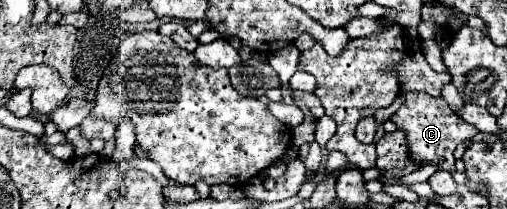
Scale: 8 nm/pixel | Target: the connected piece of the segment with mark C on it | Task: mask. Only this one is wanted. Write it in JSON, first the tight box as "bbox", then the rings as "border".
{"bbox":[390,91,478,171],"border":[[[422,91],[406,93],[404,103],[400,105],[400,109],[390,119],[396,123],[396,127],[400,131],[406,133],[408,145],[410,145],[410,157],[414,161],[434,163],[434,165],[438,165],[438,169],[444,169],[444,171],[454,171],[454,161],[456,161],[454,149],[456,149],[456,145],[478,133],[478,129],[474,129],[474,125],[462,121],[448,107],[448,103],[442,97],[434,99],[434,97],[430,97],[428,93],[422,93]]]}

